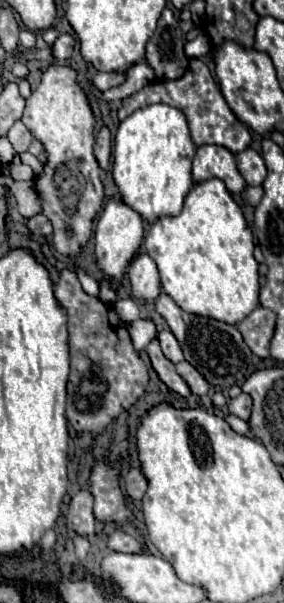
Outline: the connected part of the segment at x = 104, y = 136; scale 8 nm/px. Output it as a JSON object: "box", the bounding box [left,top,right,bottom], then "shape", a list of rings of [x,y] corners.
{"box":[94,127,112,171],"shape":[[[102,127],[96,135],[96,145],[94,145],[94,157],[96,161],[100,163],[100,167],[104,171],[110,169],[110,151],[112,151],[112,137],[110,137],[110,131],[106,127]]]}

